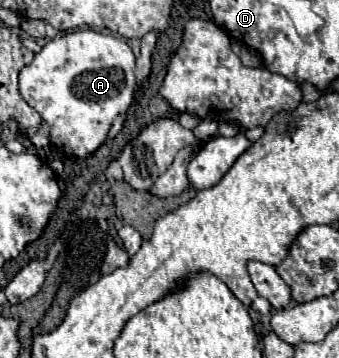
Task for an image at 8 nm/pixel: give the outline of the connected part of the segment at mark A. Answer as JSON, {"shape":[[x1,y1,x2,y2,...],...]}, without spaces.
{"shape":[[75,30,49,40,19,74,25,102,51,126,51,142,69,156,85,158,107,138,115,116,127,112,135,92,135,56,123,38]]}

